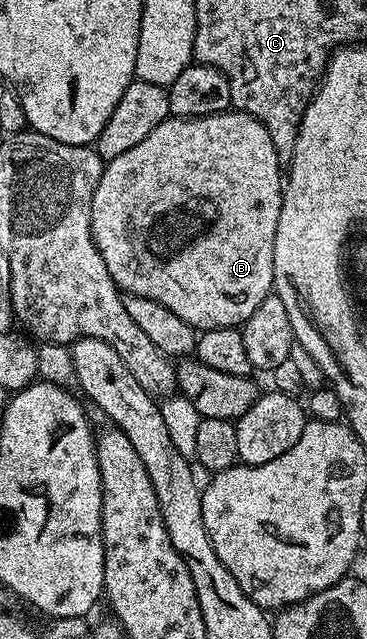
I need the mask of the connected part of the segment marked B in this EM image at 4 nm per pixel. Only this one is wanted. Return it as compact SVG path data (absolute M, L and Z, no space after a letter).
M228 109L219 114L203 118L175 118L173 116L161 122L152 132L148 132L145 140L140 140L136 148L128 148L124 156L116 156L105 163L100 176L100 184L96 184L96 192L92 196L92 236L100 256L104 260L104 268L108 268L108 276L118 286L119 291L127 295L144 296L148 300L156 300L156 304L164 304L168 312L176 312L180 320L193 326L195 331L212 328L238 328L243 322L260 308L262 301L274 289L274 241L276 240L276 224L280 220L282 192L284 189L284 166L276 152L276 144L272 144L272 136L260 120L256 120L243 110Z

